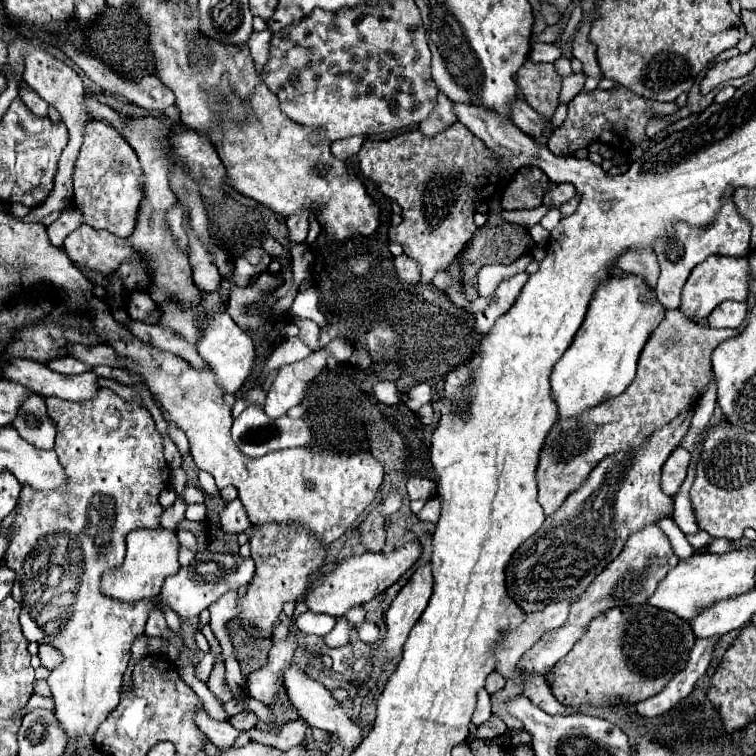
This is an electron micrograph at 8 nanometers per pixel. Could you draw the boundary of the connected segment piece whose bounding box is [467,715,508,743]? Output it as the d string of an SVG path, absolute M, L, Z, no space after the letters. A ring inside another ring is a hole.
M492 715L491 718L485 723L477 727L474 734L470 733L467 742L472 742L474 739L493 739L497 738L508 731L506 724L498 718L496 715Z

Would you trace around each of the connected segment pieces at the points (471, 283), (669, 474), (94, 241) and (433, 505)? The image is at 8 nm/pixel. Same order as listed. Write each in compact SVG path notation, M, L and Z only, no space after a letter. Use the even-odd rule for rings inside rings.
M492 196L490 202L490 214L488 214L488 222L476 230L476 234L472 236L470 244L468 244L468 250L464 253L463 256L463 290L466 294L466 298L472 302L476 300L479 295L477 291L477 275L481 267L486 264L493 263L494 255L494 264L512 264L514 260L518 260L520 256L528 254L534 246L530 234L528 234L528 228L524 226L518 226L518 224L510 224L510 222L504 222L502 216L500 216L500 198L498 196ZM484 252L494 252L494 253L484 253Z
M678 446L670 454L670 458L666 460L666 464L662 468L662 490L664 490L664 494L674 496L680 490L680 486L686 478L686 468L688 468L688 452Z
M82 224L64 240L64 250L72 262L102 274L118 270L120 264L134 258L134 248L126 238L118 238L106 230L94 230L88 224Z
M434 496L432 500L428 500L426 502L426 506L418 512L418 518L420 520L424 520L424 522L438 522L438 518L440 518L440 498L438 496Z

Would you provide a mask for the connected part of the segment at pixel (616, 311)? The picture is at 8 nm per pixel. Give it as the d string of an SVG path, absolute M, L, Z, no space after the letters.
M624 274L624 278L608 278L606 282L600 284L600 288L596 292L598 294L592 298L588 314L586 314L578 334L574 336L574 342L564 352L564 356L556 362L552 376L550 376L550 392L558 406L560 420L580 416L582 412L622 394L636 376L636 362L638 362L638 356L640 356L646 340L650 338L652 330L658 326L658 322L664 316L664 306L658 300L654 300L652 296L646 302L642 300L642 298L646 298L648 288L640 276Z

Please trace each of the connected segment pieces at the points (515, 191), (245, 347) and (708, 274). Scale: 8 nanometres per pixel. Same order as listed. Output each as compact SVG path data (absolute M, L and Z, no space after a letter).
M540 168L518 170L514 180L506 186L502 194L504 210L520 210L520 208L536 208L542 204L546 188L550 186L548 176Z
M212 312L210 320L204 322L202 338L198 342L198 354L206 360L206 364L220 380L220 390L224 394L236 394L244 382L250 378L256 364L256 350L252 338L228 316L228 312Z
M708 256L702 264L698 264L684 290L682 290L682 304L680 310L690 320L708 318L708 314L722 304L724 300L738 300L744 302L748 296L748 260L746 258L734 258L734 256Z

